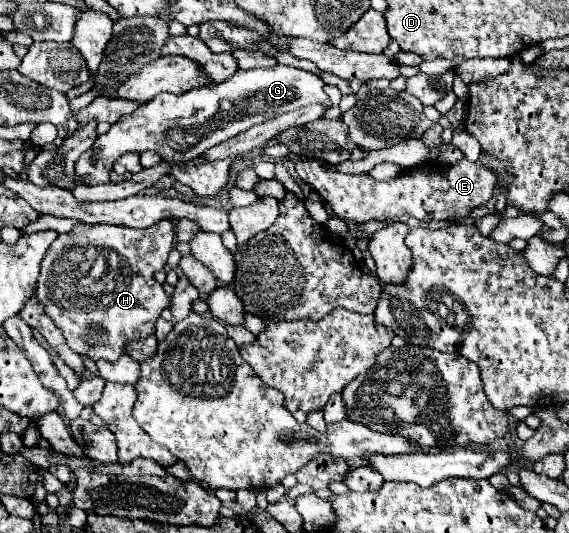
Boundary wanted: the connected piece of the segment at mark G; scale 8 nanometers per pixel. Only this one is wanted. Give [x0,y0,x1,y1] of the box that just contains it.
[75,64,331,186]

